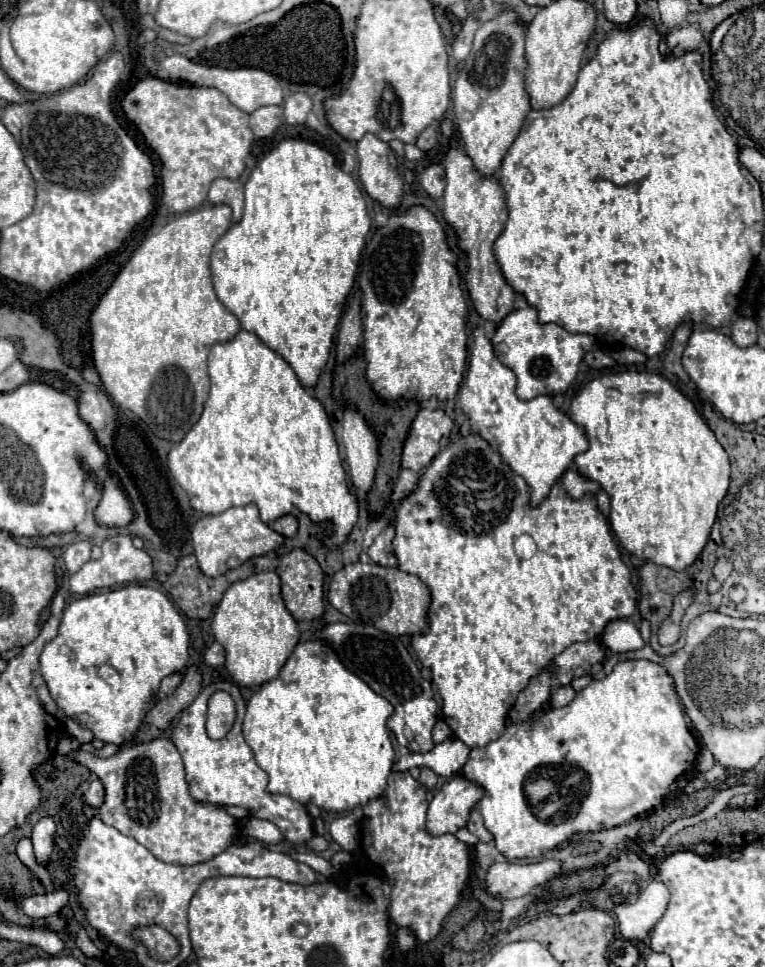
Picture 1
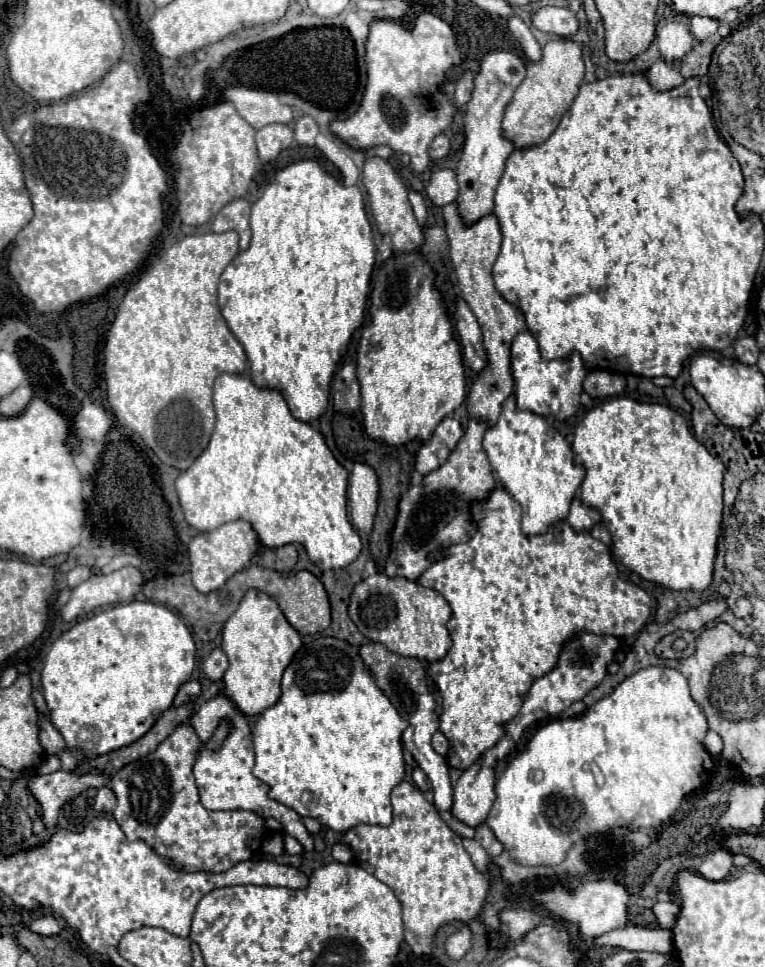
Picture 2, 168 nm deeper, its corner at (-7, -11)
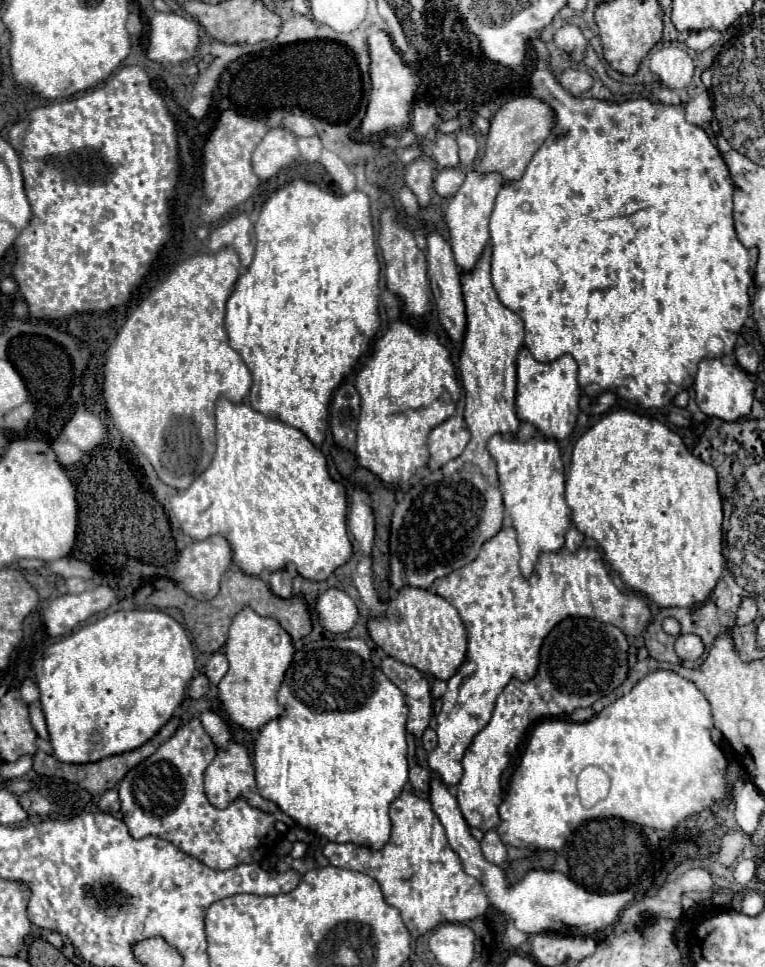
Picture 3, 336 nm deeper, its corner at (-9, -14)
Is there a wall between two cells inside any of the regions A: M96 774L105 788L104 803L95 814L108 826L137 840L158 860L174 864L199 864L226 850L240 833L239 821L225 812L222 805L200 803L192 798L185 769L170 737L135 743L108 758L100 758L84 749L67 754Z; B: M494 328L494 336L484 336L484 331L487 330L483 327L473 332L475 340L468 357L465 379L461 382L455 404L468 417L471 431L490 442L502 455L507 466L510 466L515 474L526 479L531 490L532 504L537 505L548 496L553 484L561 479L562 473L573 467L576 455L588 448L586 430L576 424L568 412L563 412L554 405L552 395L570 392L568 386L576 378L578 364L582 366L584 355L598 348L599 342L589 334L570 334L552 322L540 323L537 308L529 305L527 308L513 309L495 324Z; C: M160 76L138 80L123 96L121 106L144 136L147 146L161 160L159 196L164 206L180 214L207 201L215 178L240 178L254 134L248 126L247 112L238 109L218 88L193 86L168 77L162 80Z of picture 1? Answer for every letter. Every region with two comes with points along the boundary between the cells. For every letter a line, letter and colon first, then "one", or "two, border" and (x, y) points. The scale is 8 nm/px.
A: one
B: two, border (490, 336), (494, 354), (514, 374), (515, 392), (519, 398), (551, 395)
C: one

